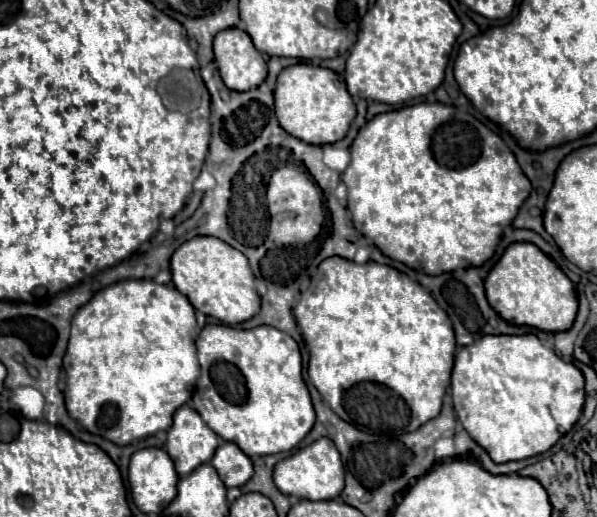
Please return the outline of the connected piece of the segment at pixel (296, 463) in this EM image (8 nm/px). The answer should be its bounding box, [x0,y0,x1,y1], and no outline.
[273,438,345,500]

